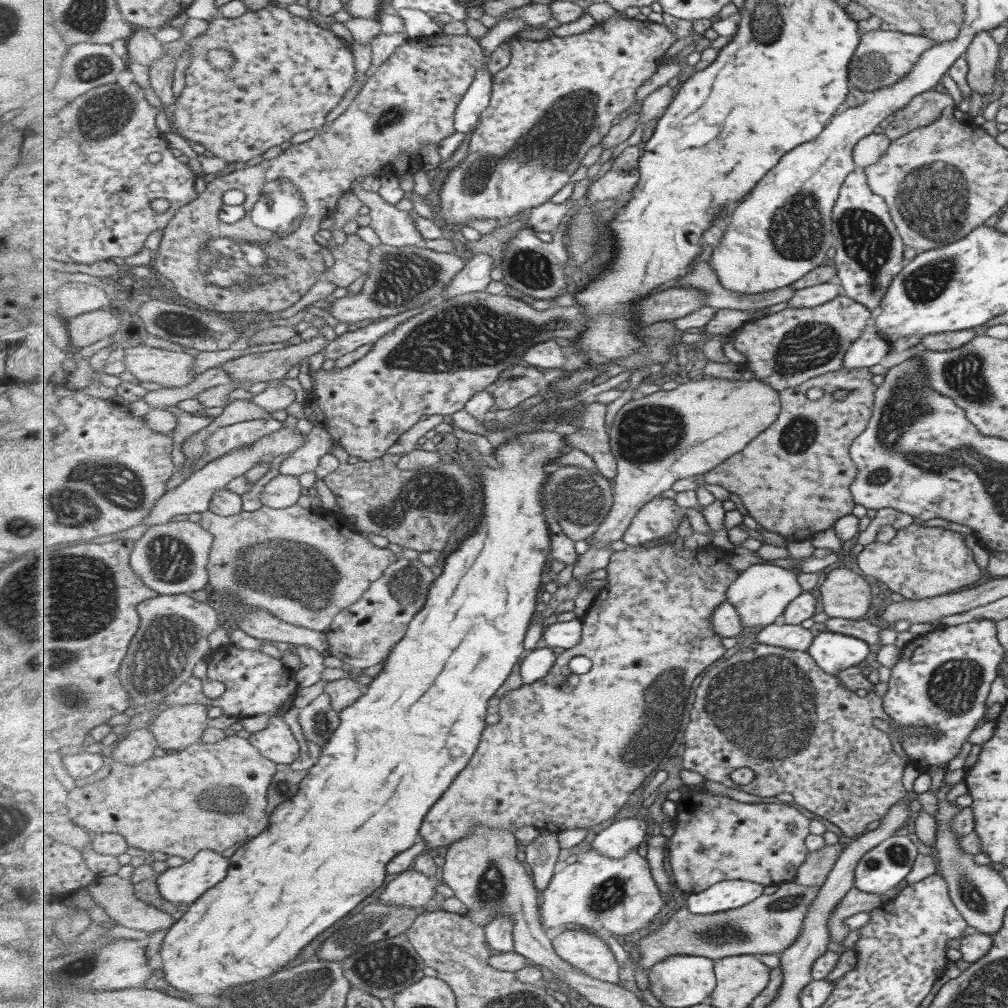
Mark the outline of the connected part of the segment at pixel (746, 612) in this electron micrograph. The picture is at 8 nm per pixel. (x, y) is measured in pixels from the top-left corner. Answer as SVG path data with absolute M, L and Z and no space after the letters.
M786 563L753 565L730 588L729 602L740 611L742 621L748 629L771 626L781 621L790 604L802 596L802 584L798 582L798 575L799 570Z

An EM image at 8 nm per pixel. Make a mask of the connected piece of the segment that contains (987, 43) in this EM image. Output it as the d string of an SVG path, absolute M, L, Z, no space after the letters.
M990 31L977 32L964 54L969 66L966 80L972 91L982 96L992 94L1000 53L999 44L992 39Z

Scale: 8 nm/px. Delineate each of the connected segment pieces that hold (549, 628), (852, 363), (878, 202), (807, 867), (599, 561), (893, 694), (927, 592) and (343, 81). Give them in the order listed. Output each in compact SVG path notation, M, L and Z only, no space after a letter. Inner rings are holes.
M577 618L571 622L555 622L553 619L546 623L544 640L548 646L571 649L577 647L584 639L585 622Z
M869 324L866 332L863 332L861 338L857 339L846 352L843 368L852 370L875 366L882 362L882 358L890 350L890 343L875 330L874 324Z
M861 166L855 167L840 190L840 198L837 199L834 208L834 238L836 253L831 263L834 264L836 273L842 281L841 285L844 287L846 296L866 305L866 308L875 313L891 280L905 267L903 251L906 246L892 221L888 205L883 201L882 196L870 190L865 169Z
M838 843L809 851L809 856L802 863L794 881L802 886L822 886L843 849L844 845Z
M700 377L679 385L676 389L660 390L624 405L610 429L611 448L619 462L619 473L613 480L614 504L602 526L590 538L589 551L580 557L578 566L575 566L576 579L585 585L590 582L588 580L590 574L610 567L615 554L610 544L624 540L625 534L633 526L633 520L646 504L664 492L672 490L678 480L689 479L698 474L705 475L732 456L743 452L757 436L777 422L782 411L781 391L756 378L750 381L743 379L734 381L726 378Z
M975 619L954 627L940 626L926 635L914 637L901 652L898 663L891 668L888 691L882 697L884 712L893 720L892 730L900 729L900 742L912 763L928 768L932 765L945 768L959 752L968 735L984 720L986 700L991 684L998 678L998 664L1002 662L1005 649L998 641L996 621ZM912 727L926 727L931 734L909 734Z
M915 520L908 527L898 530L891 542L875 541L864 546L859 554L858 568L865 576L873 576L873 578L875 576L886 593L897 593L909 600L924 600L924 598L954 593L974 586L983 578L982 571L975 564L972 551L966 547L962 539L964 533L917 524L918 520Z
M268 4L265 8L259 11L251 11L244 16L237 19L229 19L222 15L217 15L211 19L210 30L205 32L202 36L195 38L191 42L191 63L187 68L187 86L183 94L178 98L177 108L174 110L176 121L173 124L174 129L177 129L180 135L189 140L192 144L200 144L212 151L216 157L220 157L228 163L247 163L253 158L258 158L266 154L272 148L282 147L286 142L294 140L296 134L306 132L306 130L321 130L328 124L328 114L336 108L346 92L356 85L356 56L352 53L351 43L336 36L330 29L322 29L318 23L314 23L306 18L302 18L294 14L291 10L284 10L284 8L276 8L273 4ZM226 49L231 50L237 58L237 62L230 70L216 70L211 63L210 54L213 50Z

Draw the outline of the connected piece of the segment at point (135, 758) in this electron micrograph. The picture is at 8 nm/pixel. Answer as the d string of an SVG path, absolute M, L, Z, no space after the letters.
M148 725L143 729L132 730L128 737L118 742L112 751L112 757L115 761L126 764L142 764L155 757L158 746L158 739Z

